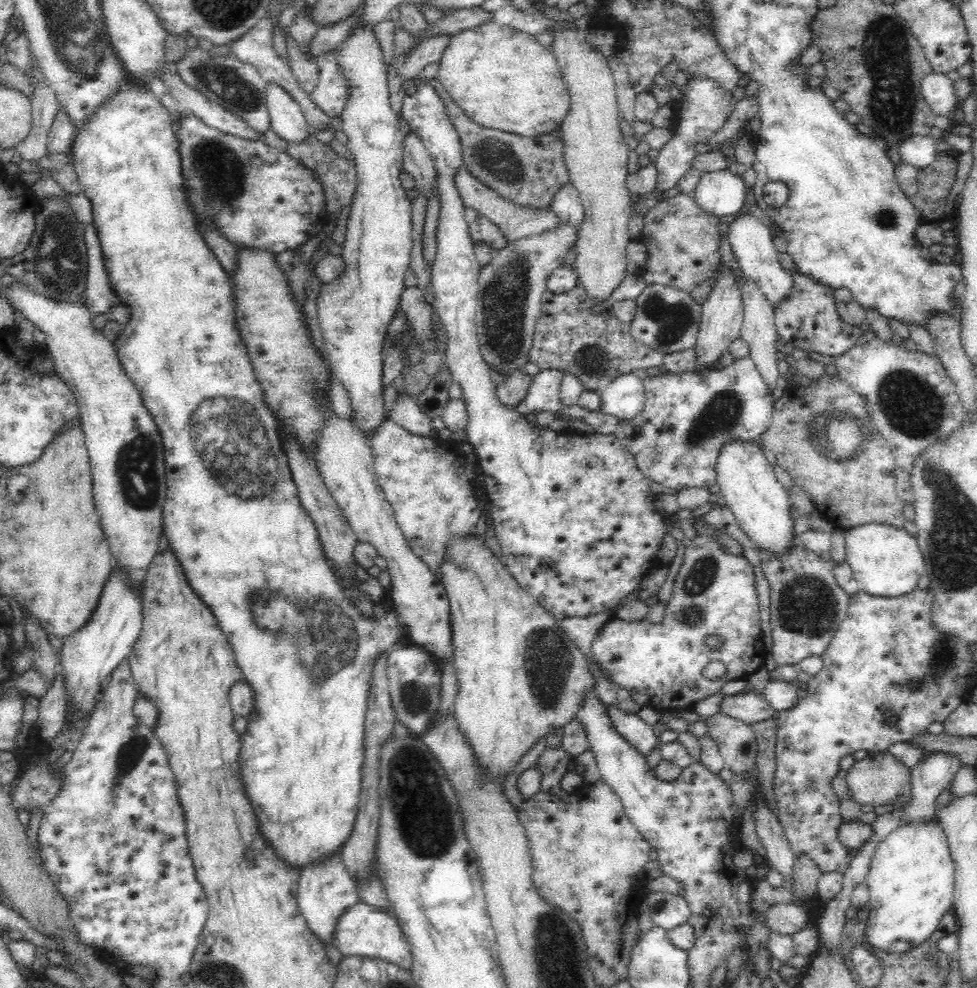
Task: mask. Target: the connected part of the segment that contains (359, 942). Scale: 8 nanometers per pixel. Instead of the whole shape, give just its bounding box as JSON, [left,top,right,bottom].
[331,900,413,971]

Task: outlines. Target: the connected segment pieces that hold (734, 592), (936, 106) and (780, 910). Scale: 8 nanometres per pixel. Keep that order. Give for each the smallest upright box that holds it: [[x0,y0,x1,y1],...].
[[592,535,770,713],[921,73,961,118],[764,904,810,936]]

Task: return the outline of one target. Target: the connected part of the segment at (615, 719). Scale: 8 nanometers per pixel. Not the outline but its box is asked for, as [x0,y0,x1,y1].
[604,704,657,755]

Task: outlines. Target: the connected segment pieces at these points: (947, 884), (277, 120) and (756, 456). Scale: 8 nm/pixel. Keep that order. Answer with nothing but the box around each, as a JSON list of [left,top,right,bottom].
[[866,818,955,953],[267,84,311,143],[716,441,796,557]]

